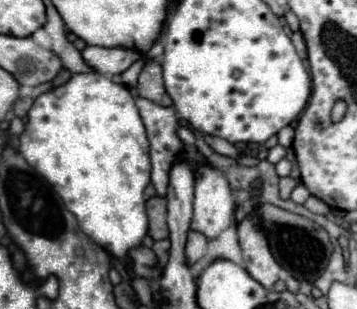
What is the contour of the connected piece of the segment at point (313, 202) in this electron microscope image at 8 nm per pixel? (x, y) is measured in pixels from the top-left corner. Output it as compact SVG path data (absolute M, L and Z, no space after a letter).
M310 195L310 197L306 199L304 207L306 207L306 209L310 209L312 213L320 213L320 215L326 215L326 213L330 213L330 207L328 207L324 201L320 201L318 197L314 197L314 195Z

